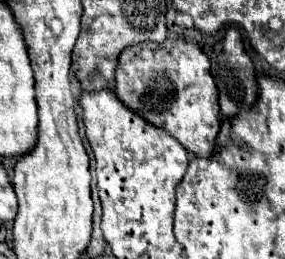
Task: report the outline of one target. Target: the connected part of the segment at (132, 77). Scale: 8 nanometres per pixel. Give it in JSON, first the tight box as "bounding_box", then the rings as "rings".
{"bounding_box":[116,40,220,156],"rings":[[[180,40],[170,42],[168,46],[162,44],[156,50],[148,48],[146,44],[140,44],[138,52],[134,52],[132,46],[124,48],[116,66],[116,96],[150,124],[168,130],[190,154],[212,156],[214,140],[220,130],[220,106],[218,106],[218,90],[214,78],[210,76],[210,60],[200,44]]]}

